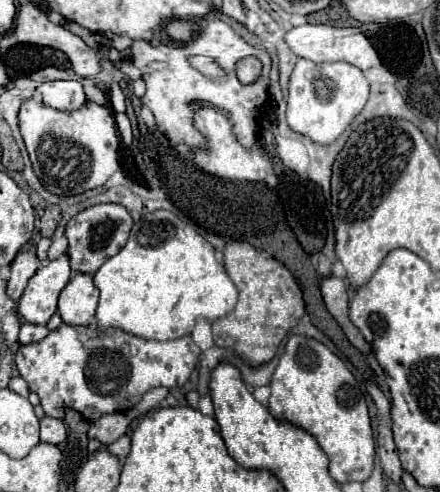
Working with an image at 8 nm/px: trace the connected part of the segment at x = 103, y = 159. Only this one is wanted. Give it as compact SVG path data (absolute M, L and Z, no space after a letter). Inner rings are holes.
M31 97L19 109L19 129L39 181L55 195L77 195L103 187L119 167L115 119L108 107L93 101L85 101L83 109L57 111L43 105L39 97Z

